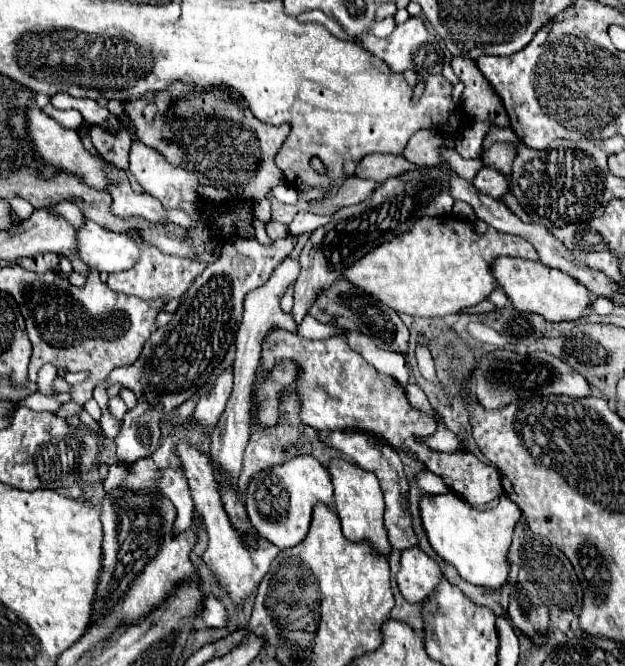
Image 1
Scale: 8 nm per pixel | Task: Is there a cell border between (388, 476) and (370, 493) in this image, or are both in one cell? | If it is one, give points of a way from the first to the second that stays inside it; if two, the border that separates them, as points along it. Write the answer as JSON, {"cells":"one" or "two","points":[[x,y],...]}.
{"cells":"two","points":[[346,459],[354,462],[358,467],[362,467],[362,469],[371,471],[378,478],[384,500],[384,527],[386,528],[388,541],[393,548]]}

